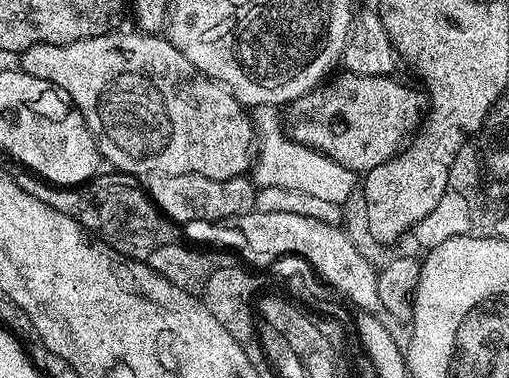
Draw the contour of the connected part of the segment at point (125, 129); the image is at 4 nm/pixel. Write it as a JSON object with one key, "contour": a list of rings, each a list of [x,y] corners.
{"contour":[[[125,29],[66,46],[35,44],[21,51],[19,69],[67,92],[97,141],[98,155],[125,174],[198,174],[211,180],[242,177],[255,158],[250,111],[221,83],[197,70],[179,48],[171,45],[168,37]]]}

